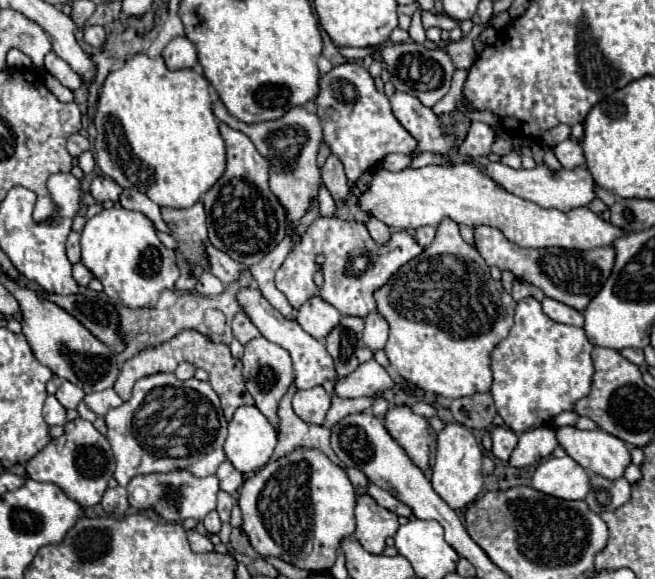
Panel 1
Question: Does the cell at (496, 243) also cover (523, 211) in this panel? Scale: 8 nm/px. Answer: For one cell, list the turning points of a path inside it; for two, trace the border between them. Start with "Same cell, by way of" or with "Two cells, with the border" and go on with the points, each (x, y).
Two cells, with the border (473, 229), (478, 226), (497, 228), (512, 244), (516, 244), (520, 248), (540, 249), (558, 247), (583, 251), (593, 250), (594, 248)

